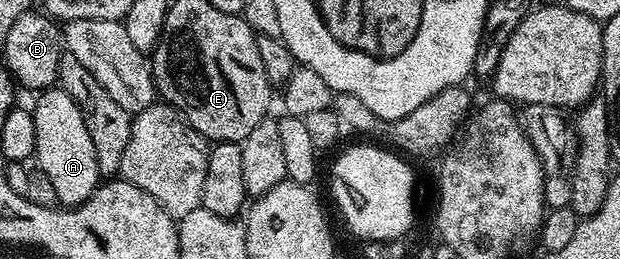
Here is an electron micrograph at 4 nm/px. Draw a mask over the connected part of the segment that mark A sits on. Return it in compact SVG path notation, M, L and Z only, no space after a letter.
M47 89L37 96L32 104L36 121L36 149L34 159L37 170L48 173L52 186L56 189L58 203L63 208L79 207L84 200L100 186L100 176L96 165L96 149L88 134L88 125L72 101L72 97L61 89Z

